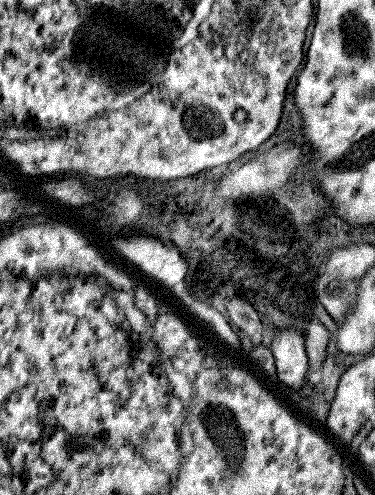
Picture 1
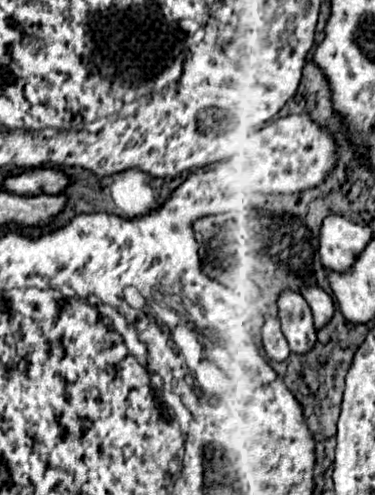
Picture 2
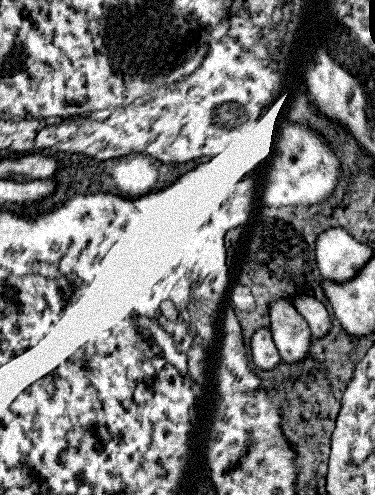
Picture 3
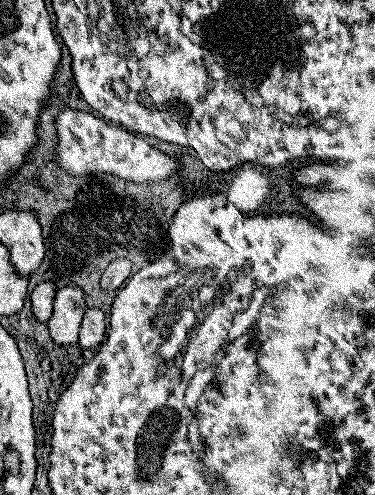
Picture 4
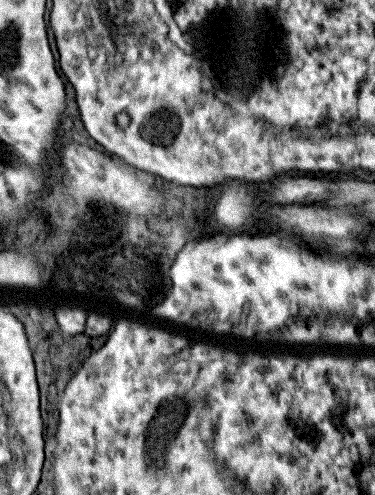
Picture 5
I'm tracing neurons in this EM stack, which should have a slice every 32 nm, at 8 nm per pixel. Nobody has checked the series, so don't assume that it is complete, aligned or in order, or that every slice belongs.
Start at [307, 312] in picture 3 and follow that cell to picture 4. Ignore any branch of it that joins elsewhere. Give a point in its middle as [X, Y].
[41, 298]

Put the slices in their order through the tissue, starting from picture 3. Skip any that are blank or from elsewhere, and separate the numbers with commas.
3, 2, 4, 5, 1

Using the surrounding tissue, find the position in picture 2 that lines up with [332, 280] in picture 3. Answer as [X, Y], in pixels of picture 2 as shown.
[331, 263]

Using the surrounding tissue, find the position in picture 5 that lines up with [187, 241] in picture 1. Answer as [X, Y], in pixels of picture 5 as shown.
[171, 247]

